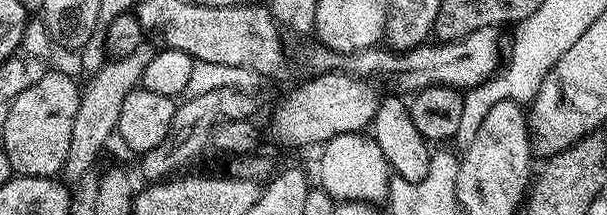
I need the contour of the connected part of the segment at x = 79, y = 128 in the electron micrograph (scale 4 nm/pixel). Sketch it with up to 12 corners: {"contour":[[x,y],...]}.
{"contour":[[141,43],[83,82],[65,182],[83,182],[114,137],[153,50]]}

